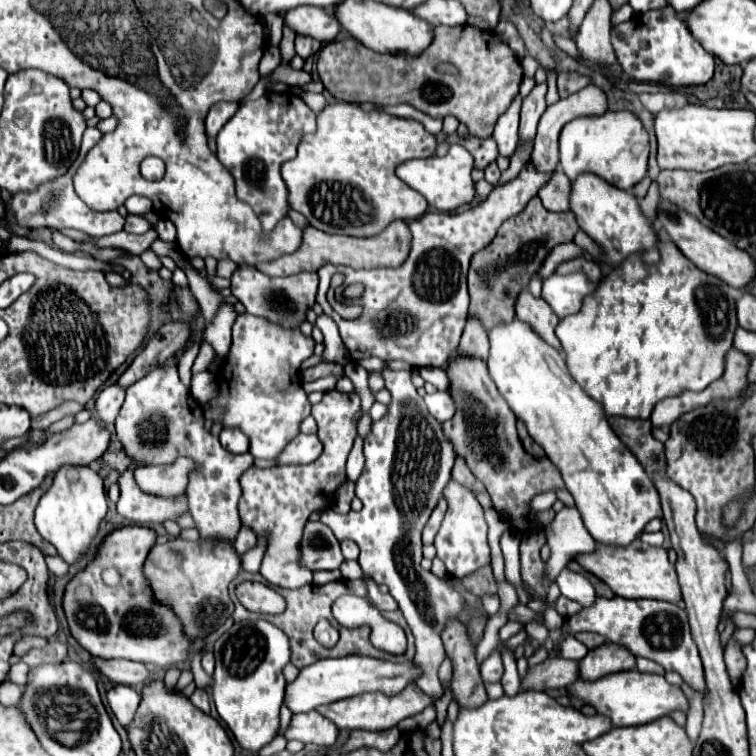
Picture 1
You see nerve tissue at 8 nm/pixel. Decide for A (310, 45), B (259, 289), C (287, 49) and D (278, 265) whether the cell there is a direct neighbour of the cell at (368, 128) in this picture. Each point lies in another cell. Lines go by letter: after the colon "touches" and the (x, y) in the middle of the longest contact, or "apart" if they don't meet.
A: apart
B: apart
C: apart
D: touches (356, 236)

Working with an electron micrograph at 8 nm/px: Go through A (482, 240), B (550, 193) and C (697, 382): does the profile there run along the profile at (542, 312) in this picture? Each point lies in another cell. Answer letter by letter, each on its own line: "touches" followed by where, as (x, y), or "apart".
A: apart
B: apart
C: touches (556, 335)

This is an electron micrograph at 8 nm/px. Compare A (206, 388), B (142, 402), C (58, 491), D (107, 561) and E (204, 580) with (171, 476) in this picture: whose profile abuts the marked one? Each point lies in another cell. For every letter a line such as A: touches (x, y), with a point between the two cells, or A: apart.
A: apart
B: touches (172, 463)
C: apart
D: apart
E: apart

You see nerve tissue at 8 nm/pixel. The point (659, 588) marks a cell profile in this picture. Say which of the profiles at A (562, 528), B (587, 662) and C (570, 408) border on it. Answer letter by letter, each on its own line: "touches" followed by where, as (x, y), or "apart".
A: touches (587, 553)
B: apart
C: touches (617, 545)

